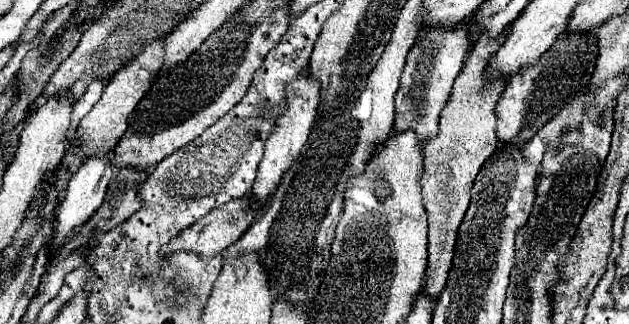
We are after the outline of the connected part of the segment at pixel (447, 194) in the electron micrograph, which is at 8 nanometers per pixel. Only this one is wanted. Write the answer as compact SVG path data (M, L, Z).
M511 24L505 26L505 30L497 38L489 38L487 34L481 34L477 44L469 52L461 74L455 80L455 86L445 110L441 112L437 136L423 142L425 174L421 178L421 186L423 186L423 206L429 216L429 266L427 266L425 286L429 294L435 298L441 294L441 288L445 286L445 280L451 268L457 228L469 206L469 192L471 192L473 180L477 172L481 170L483 162L497 148L495 106L507 82L501 76L497 80L491 80L485 86L483 78L489 74L489 62L493 54L505 44L505 36L509 34L509 30L511 30Z

